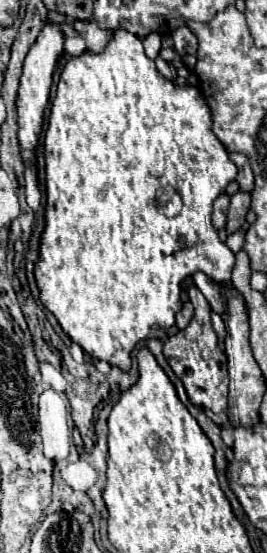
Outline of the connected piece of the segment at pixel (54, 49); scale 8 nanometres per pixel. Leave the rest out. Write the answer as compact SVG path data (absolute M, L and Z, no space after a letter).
M45 25L45 29L39 33L35 45L25 57L23 63L23 75L21 75L21 87L19 87L19 101L17 101L17 111L19 111L19 145L23 149L23 159L33 159L35 147L37 147L37 137L41 131L43 123L43 113L45 105L49 101L49 91L53 83L53 71L57 65L57 59L63 51L63 35L55 25Z

